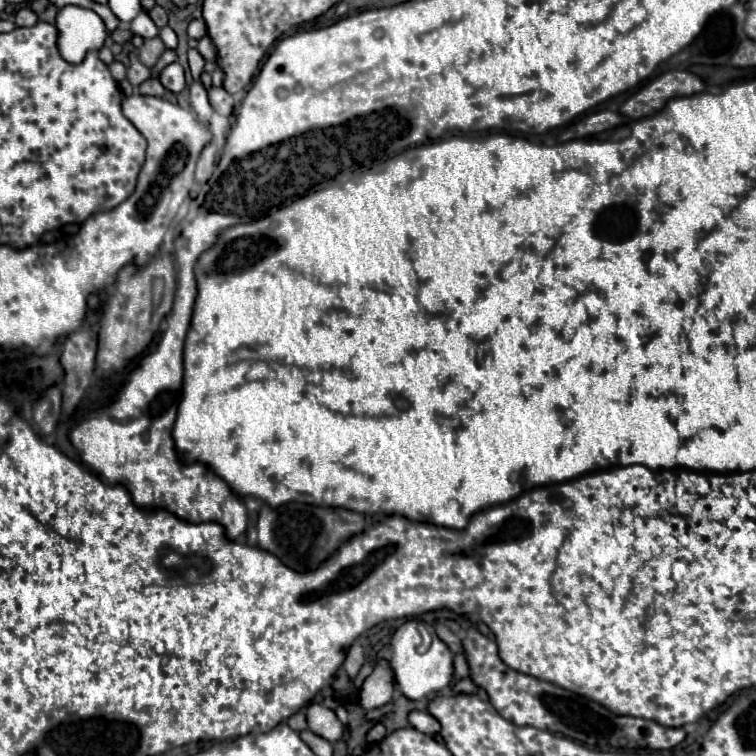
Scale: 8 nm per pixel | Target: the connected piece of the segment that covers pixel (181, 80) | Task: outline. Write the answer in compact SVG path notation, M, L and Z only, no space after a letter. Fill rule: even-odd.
M179 62L167 64L167 66L163 68L163 72L159 74L159 80L161 80L161 84L163 84L167 90L171 90L171 92L175 92L175 94L183 92L185 86L187 86L187 82L185 82L185 72L183 72L183 68L181 68Z

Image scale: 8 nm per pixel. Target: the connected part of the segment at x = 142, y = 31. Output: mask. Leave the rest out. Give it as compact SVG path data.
M145 12L137 14L131 20L131 32L137 34L137 36L141 36L141 38L145 38L145 40L151 40L151 38L157 38L159 36L159 28L155 26L155 22Z

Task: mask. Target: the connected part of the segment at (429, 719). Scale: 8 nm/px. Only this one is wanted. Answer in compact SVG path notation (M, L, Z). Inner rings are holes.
M417 710L411 712L411 714L409 714L409 724L411 724L415 730L425 732L425 734L429 734L429 736L439 734L439 730L441 730L439 722L437 722L429 712L417 712Z

